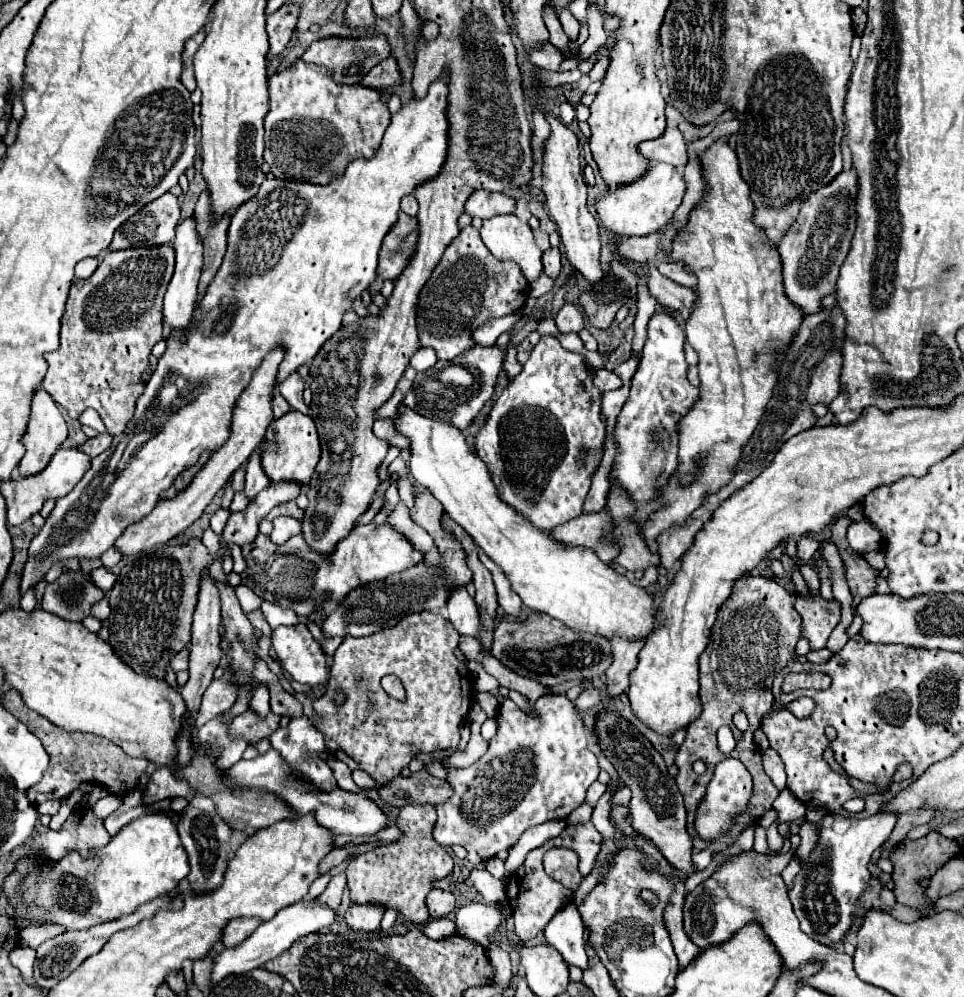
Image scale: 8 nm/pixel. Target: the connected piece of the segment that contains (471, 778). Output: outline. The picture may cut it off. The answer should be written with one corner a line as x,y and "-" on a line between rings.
543,695
535,701
533,709
539,713
537,719
527,717
511,699
505,699
501,705
497,733
489,741
489,751
471,767
447,769
447,781
453,785
455,795
447,803
437,805
435,839
443,847
463,845
469,853
467,859
473,865
481,865
499,851
511,849
521,833
539,823
567,819
567,815
585,801
587,787
597,781
601,771
597,757
587,747
583,721
575,713
575,705
565,695

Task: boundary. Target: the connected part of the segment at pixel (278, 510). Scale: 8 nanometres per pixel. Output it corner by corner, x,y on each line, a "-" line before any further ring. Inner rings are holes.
294,501
281,503
274,507
265,517
266,520
272,521
277,516
289,516
295,519
303,520
304,511
297,507

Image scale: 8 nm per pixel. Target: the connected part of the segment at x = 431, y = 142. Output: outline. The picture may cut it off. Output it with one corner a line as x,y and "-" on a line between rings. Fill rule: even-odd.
441,77
431,83
425,99
411,99
393,115
381,147
371,161
351,161
345,175
325,187
267,177
257,195
237,207
231,217
225,259
205,295
195,303
191,327
167,335
167,349
159,357
157,369
147,381
145,393
139,397
135,415
125,431
113,437
111,447
91,461
91,467
75,489
57,499
55,509
29,545
29,559
19,585
21,595
45,581
45,573
59,561
99,559
129,525
153,511
159,495
167,491
185,469
195,465
203,451
219,451
231,435
235,403
265,355
275,349
283,349
285,353
277,371
277,385
301,365
315,359
325,341
339,331
343,315
355,309
355,301
377,279
377,253
389,227
395,225
401,197
439,173
447,155
449,123
445,107
447,77
-
167,385
177,387
175,399
157,401
159,391

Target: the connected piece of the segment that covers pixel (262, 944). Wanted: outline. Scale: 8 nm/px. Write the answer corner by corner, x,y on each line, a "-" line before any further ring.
317,897
309,899
309,901
301,899
301,901
285,907
283,911
279,911
279,915
275,915
275,919
261,923
259,929
255,929
255,933
251,937
247,937
239,947
223,949
217,955
215,967
213,967
213,981
221,981
227,975
239,975
243,971
251,971
251,969
267,963
269,959
275,959
277,955
287,951
297,939
307,937
309,933
319,933
323,929
329,929
335,919
337,919
337,913
329,905
319,903

